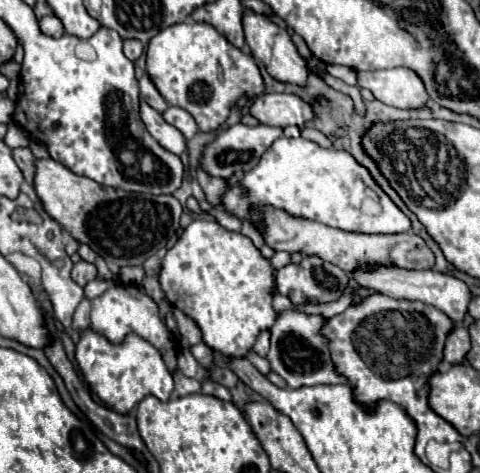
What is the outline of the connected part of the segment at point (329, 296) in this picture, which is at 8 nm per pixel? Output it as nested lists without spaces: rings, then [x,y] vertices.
[[[302,258],[300,264],[286,264],[276,272],[276,288],[294,304],[330,302],[340,298],[348,274],[322,258]]]

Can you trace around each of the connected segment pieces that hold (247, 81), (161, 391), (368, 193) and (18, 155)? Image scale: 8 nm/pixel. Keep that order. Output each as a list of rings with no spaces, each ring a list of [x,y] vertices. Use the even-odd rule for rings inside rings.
[[[186,20],[182,24],[174,24],[164,28],[160,34],[156,34],[146,52],[146,70],[158,92],[164,96],[164,100],[170,106],[184,108],[192,114],[192,118],[198,124],[200,132],[216,132],[230,116],[230,110],[240,100],[240,96],[246,96],[248,100],[260,96],[264,92],[264,80],[260,74],[260,68],[252,54],[244,54],[236,46],[232,46],[218,30],[210,24],[200,24],[194,20]]]
[[[86,328],[80,332],[80,340],[76,344],[76,362],[90,392],[118,414],[132,412],[134,406],[148,394],[166,402],[174,390],[172,372],[166,368],[160,352],[138,334],[128,334],[120,344],[112,344],[96,330]]]
[[[278,138],[262,156],[260,164],[244,174],[240,186],[228,188],[222,196],[222,204],[226,210],[230,210],[234,216],[244,220],[258,220],[260,216],[248,210],[248,204],[256,204],[258,208],[272,204],[276,208],[284,208],[286,212],[302,218],[310,218],[334,228],[350,230],[350,232],[364,232],[364,234],[398,234],[408,232],[412,228],[410,218],[388,198],[388,194],[376,184],[376,180],[370,176],[370,172],[356,162],[356,158],[346,150],[334,150],[334,148],[322,148],[306,138]],[[242,188],[248,190],[248,194],[242,194]]]
[[[16,148],[14,150],[14,160],[16,160],[16,164],[20,166],[20,170],[24,172],[24,178],[26,178],[26,184],[30,186],[30,188],[34,188],[32,186],[32,182],[34,182],[34,176],[36,176],[36,158],[32,156],[32,152],[28,150],[28,148]]]

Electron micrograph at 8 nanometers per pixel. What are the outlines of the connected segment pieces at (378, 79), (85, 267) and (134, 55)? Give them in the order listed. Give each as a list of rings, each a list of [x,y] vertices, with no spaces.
[[[410,68],[358,72],[358,86],[368,88],[376,100],[402,110],[420,110],[428,102],[422,78]]]
[[[80,260],[80,262],[74,264],[74,268],[72,268],[72,278],[74,278],[80,286],[84,286],[84,284],[90,282],[92,278],[96,278],[96,266],[92,266],[90,262]]]
[[[124,40],[124,54],[128,60],[136,62],[144,52],[144,46],[140,40]]]

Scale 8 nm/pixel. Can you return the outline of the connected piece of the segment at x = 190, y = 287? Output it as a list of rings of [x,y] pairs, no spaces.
[[[192,220],[174,248],[166,252],[160,286],[168,302],[200,326],[204,344],[232,358],[244,356],[256,336],[276,322],[272,308],[274,268],[270,260],[262,256],[248,236],[230,232],[216,220]]]

